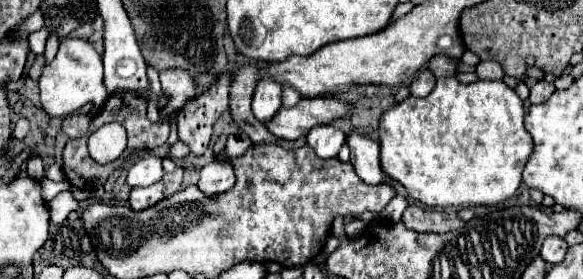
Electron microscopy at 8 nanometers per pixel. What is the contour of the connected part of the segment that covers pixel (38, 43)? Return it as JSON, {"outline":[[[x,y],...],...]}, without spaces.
{"outline":[[[41,28],[41,30],[33,32],[33,34],[29,36],[29,48],[31,48],[31,52],[43,56],[43,54],[45,54],[45,42],[47,42],[47,36],[49,36],[47,28]]]}

